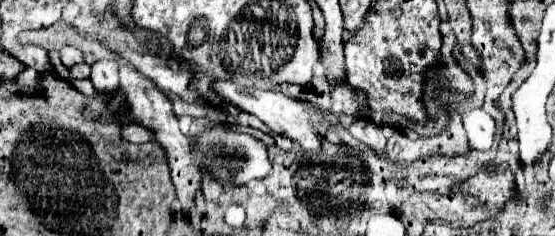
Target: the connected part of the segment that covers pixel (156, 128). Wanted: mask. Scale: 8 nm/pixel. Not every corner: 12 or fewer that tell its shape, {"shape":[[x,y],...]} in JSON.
{"shape":[[120,64],[134,124],[154,132],[190,218],[202,188],[172,102],[148,76]]}

